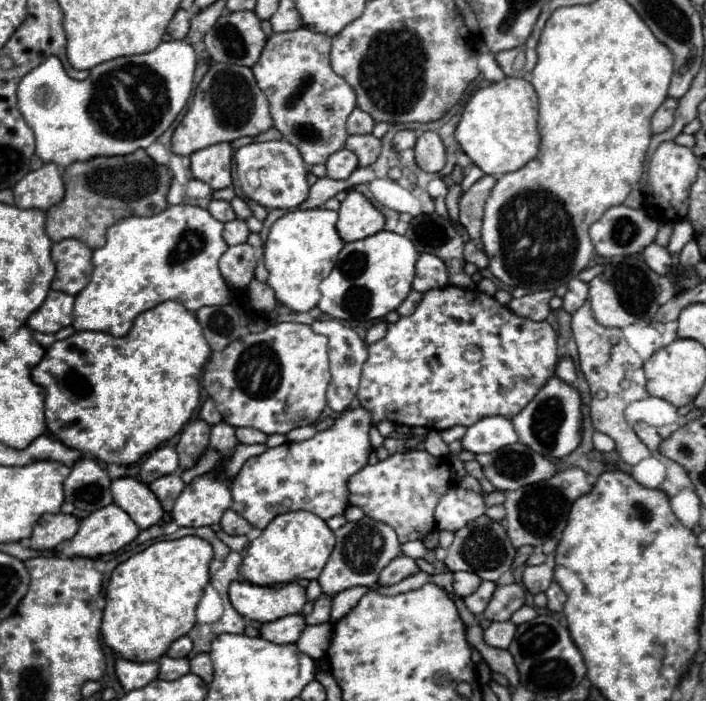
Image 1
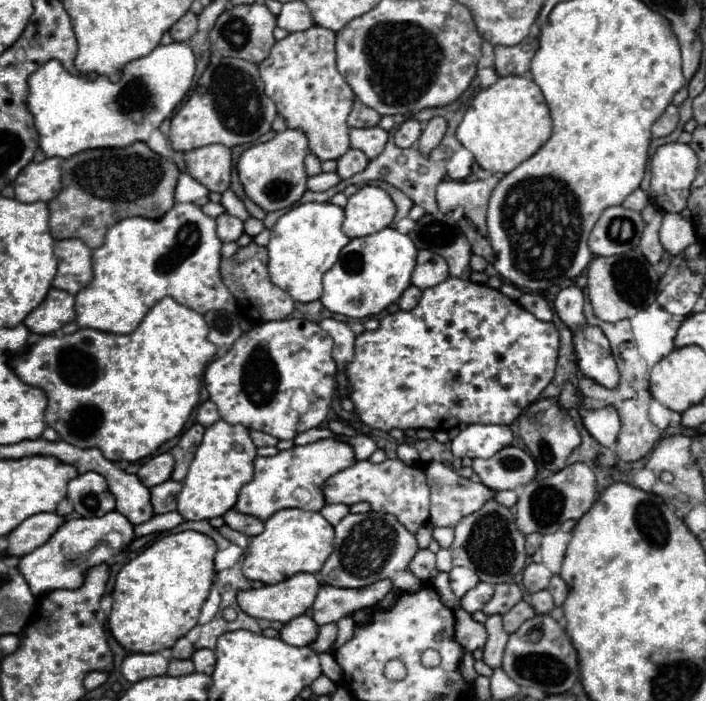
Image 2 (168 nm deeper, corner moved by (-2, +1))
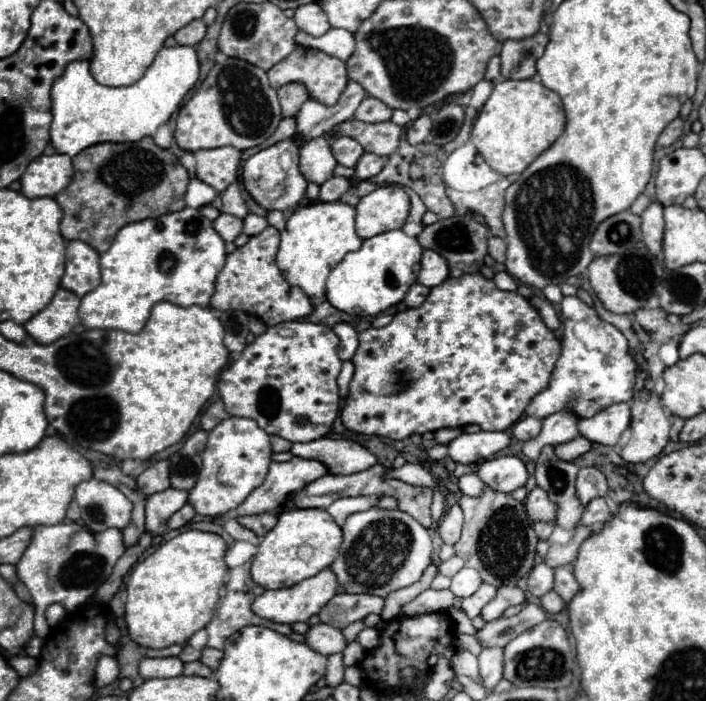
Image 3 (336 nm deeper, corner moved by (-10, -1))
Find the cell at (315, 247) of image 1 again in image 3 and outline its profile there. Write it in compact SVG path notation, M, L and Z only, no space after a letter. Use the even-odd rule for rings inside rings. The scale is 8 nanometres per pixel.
M316 202L294 212L280 236L276 264L290 286L298 286L310 298L326 294L326 278L330 270L352 250L358 250L362 238L354 232L354 208L342 202Z

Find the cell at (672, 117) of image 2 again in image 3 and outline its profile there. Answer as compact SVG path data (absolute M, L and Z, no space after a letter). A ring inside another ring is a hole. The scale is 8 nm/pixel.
M682 118L672 120L672 122L664 128L664 132L660 134L658 146L670 146L670 144L674 144L674 142L682 136L682 128L684 128L684 120L682 120Z

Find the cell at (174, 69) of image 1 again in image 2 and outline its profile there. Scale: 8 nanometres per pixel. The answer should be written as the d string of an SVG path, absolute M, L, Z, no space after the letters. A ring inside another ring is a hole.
M184 42L156 46L148 56L130 62L118 84L108 78L88 80L70 74L58 60L40 66L28 80L28 110L36 118L40 148L46 156L70 158L90 148L126 148L134 140L146 142L164 118L188 94L194 78L194 54Z

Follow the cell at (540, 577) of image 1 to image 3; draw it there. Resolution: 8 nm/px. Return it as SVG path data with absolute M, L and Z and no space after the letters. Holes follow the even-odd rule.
M544 562L536 564L534 570L532 570L530 576L528 576L528 590L530 590L536 598L540 598L540 596L544 596L546 592L550 592L552 586L554 586L554 570L552 570L548 564L544 564Z

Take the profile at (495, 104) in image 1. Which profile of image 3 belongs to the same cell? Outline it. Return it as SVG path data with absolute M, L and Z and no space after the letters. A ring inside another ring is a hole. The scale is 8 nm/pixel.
M502 80L494 86L488 102L472 126L472 144L486 164L502 176L520 174L564 132L564 108L556 92L536 80Z

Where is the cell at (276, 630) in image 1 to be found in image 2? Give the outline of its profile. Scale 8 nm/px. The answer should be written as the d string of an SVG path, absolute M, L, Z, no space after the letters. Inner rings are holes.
M298 616L294 620L290 620L288 624L284 624L284 628L280 630L280 638L286 644L292 646L310 646L316 638L318 638L318 624L310 618L310 616Z

